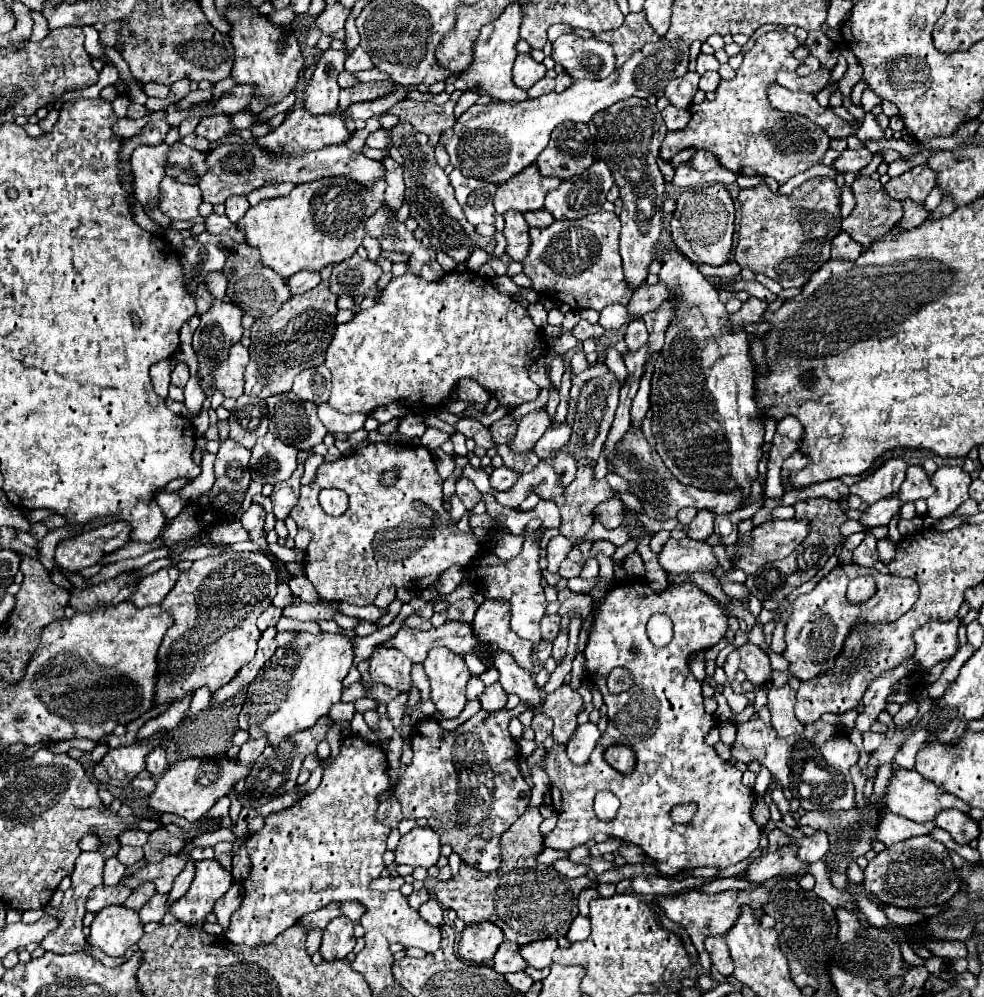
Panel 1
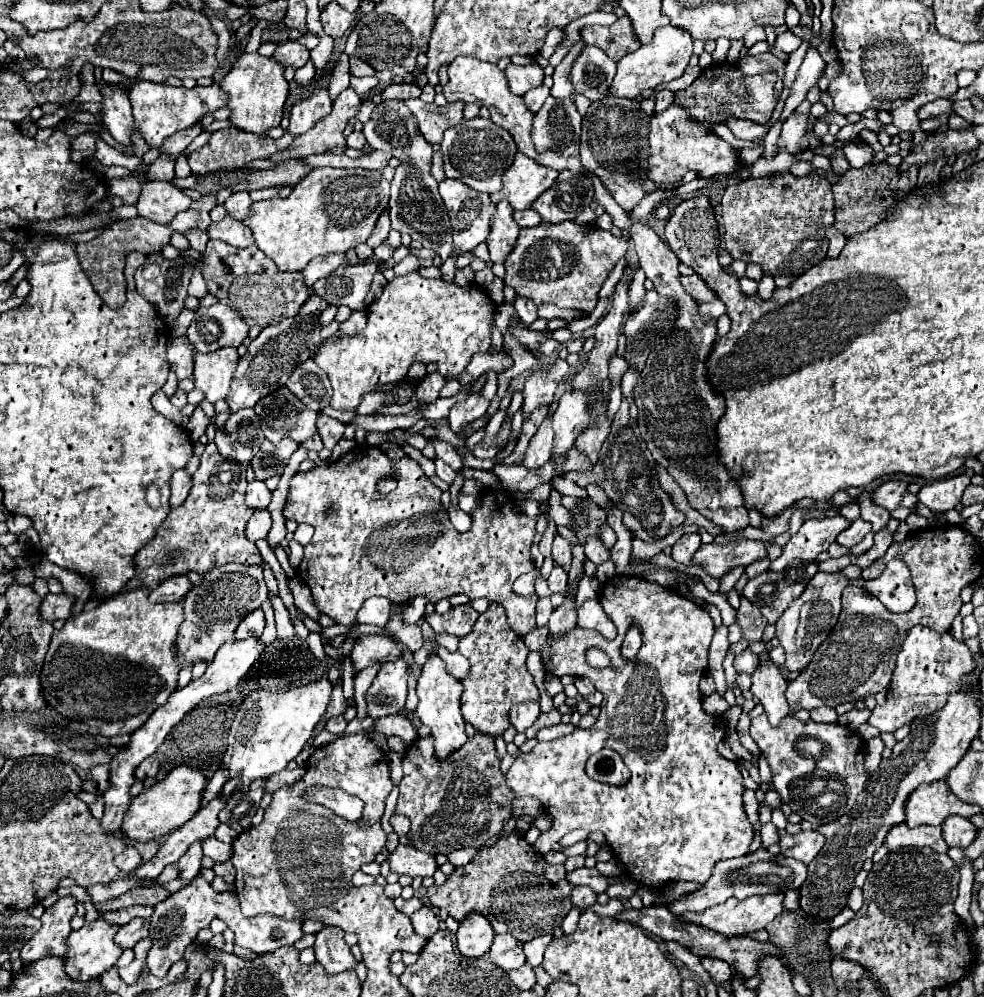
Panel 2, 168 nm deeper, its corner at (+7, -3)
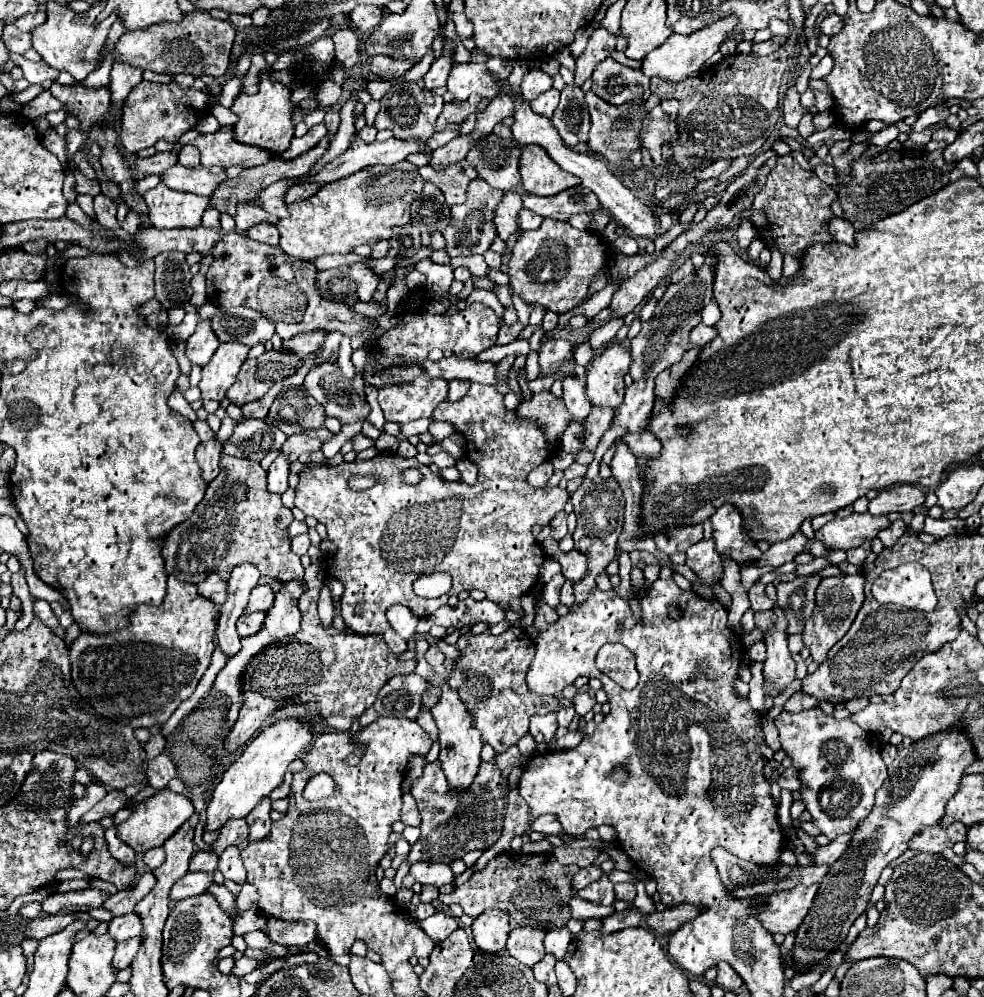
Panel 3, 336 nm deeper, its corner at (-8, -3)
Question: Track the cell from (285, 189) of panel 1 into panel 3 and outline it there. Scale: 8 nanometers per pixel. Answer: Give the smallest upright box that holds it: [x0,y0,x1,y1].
[284,184,320,204]

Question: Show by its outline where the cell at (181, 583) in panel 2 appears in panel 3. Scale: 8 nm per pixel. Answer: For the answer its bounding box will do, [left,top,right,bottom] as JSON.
[196,574,226,606]

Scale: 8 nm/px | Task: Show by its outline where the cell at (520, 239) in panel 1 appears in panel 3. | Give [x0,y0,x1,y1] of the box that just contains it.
[494,192,522,242]

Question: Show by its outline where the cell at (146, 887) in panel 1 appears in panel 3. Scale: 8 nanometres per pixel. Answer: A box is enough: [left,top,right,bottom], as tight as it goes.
[108,912,142,942]

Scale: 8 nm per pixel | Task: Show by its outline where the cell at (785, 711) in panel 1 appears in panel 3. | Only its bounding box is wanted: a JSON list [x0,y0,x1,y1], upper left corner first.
[764,606,794,694]

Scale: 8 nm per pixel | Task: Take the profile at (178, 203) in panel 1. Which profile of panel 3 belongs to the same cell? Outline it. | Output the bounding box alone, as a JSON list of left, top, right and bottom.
[144,184,210,228]

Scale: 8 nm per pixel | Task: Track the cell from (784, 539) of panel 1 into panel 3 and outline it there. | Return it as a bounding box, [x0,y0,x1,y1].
[804,514,890,552]

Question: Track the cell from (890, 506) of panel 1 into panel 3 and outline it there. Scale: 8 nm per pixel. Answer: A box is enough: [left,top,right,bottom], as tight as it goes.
[846,542,870,566]

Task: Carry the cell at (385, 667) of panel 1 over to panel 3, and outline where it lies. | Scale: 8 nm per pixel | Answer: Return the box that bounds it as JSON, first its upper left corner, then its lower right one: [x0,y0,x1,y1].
[374,674,428,720]

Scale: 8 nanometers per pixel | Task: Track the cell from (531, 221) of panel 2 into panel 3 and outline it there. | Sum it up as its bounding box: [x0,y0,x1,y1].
[518,210,544,230]

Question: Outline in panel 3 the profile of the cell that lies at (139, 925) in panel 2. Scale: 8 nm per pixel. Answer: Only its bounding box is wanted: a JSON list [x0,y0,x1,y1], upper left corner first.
[112,936,140,970]

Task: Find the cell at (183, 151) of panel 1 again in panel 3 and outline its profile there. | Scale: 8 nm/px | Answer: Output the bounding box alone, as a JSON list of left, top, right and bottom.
[194,126,276,168]

